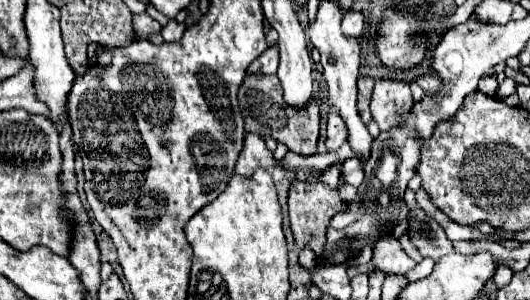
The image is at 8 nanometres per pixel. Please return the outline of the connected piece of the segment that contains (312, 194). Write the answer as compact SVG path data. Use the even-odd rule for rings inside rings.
M295 179L289 189L289 217L291 217L291 229L293 229L297 245L303 247L307 243L317 255L321 255L325 245L323 239L325 239L327 225L331 217L343 209L345 209L345 203L339 199L337 189L329 189L327 185L321 185L321 183L309 185L303 179Z

